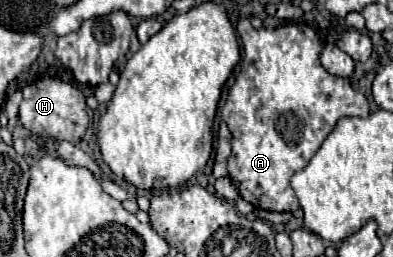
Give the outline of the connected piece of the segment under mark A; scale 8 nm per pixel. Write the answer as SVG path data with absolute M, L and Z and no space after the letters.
M246 16L238 18L236 32L242 40L242 60L234 84L228 90L228 98L220 110L220 118L228 124L232 132L232 154L228 158L228 172L232 184L238 188L240 196L254 208L274 210L274 212L294 212L298 210L298 200L290 188L290 176L304 168L320 148L322 140L334 128L336 120L342 116L366 116L370 104L362 92L356 92L346 78L330 76L320 64L320 52L324 40L318 28L306 22L304 26L284 24L274 30L252 28Z

